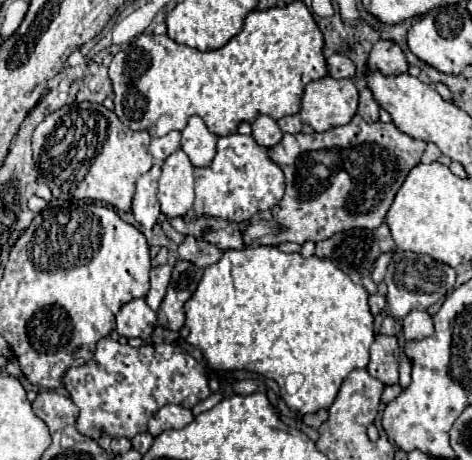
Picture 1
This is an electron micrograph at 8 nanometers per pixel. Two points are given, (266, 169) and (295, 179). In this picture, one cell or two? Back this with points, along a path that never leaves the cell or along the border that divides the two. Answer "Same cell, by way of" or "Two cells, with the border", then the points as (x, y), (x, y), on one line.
Two cells, with the border (260, 214), (275, 207), (276, 203), (279, 203), (280, 199), (284, 196), (285, 191), (284, 172), (268, 157), (269, 150)

